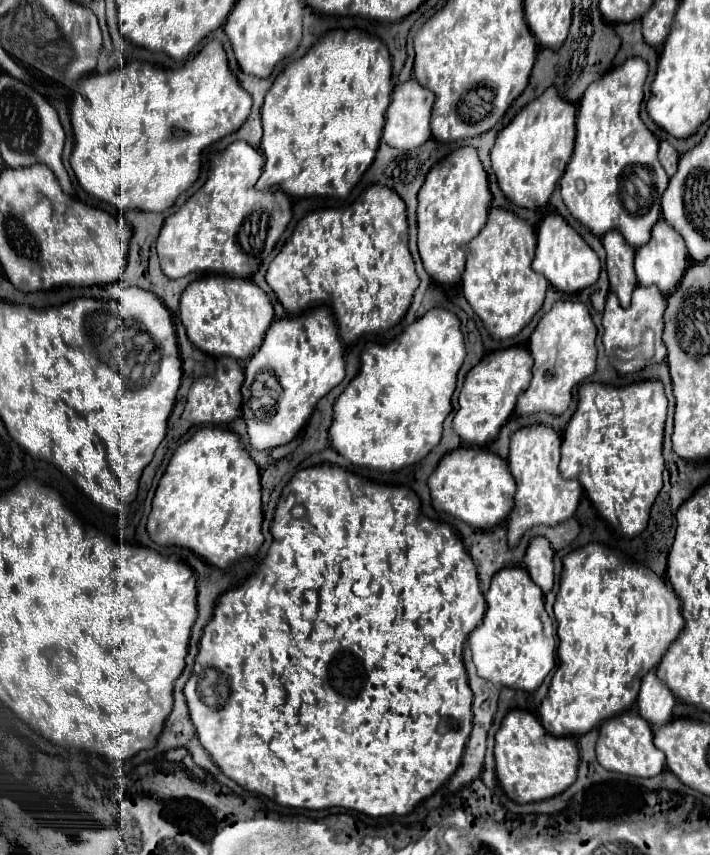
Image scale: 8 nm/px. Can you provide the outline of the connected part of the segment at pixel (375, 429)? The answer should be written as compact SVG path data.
M433 308L429 310L423 318L415 320L401 336L397 336L393 342L385 344L385 346L379 346L379 344L369 344L361 356L361 370L359 374L349 382L349 386L337 396L335 404L333 404L333 422L331 422L331 428L329 428L329 440L331 440L331 446L343 456L347 458L349 462L357 464L357 466L367 466L367 468L373 468L373 470L381 470L381 472L397 472L405 466L411 466L419 460L423 460L441 440L441 430L443 430L443 420L447 418L447 414L451 412L451 396L455 392L455 382L457 382L457 372L463 364L463 358L465 358L465 344L463 344L463 334L461 334L461 328L459 328L459 318L443 308Z

